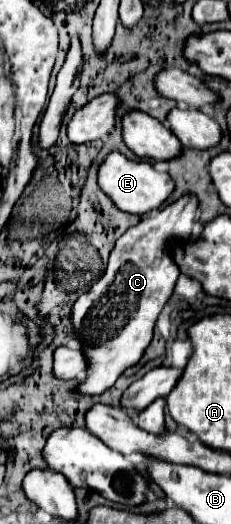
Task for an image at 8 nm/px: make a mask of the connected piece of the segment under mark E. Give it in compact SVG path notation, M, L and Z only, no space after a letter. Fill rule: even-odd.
M111 151L105 161L99 165L97 171L97 183L99 189L121 209L127 213L147 213L151 209L157 209L175 189L175 183L171 181L169 173L159 173L155 171L149 163L145 161L131 161L119 151Z

